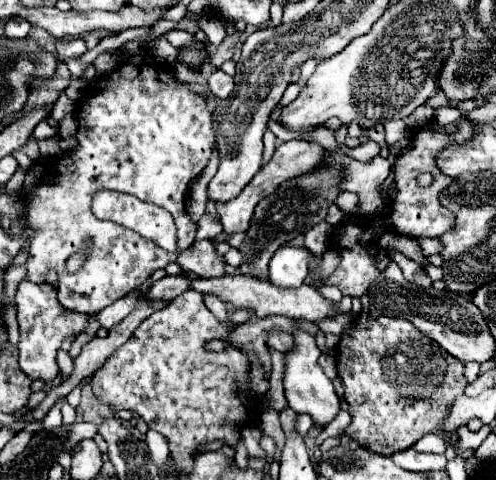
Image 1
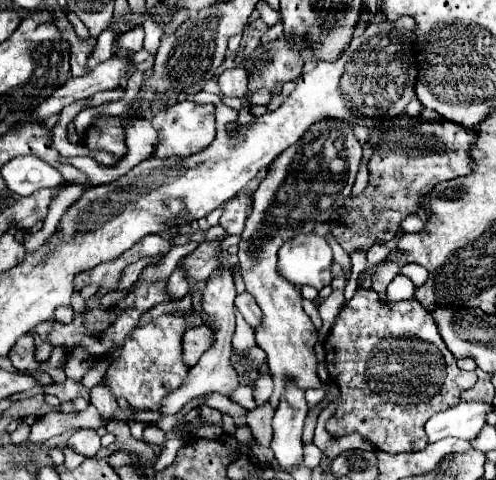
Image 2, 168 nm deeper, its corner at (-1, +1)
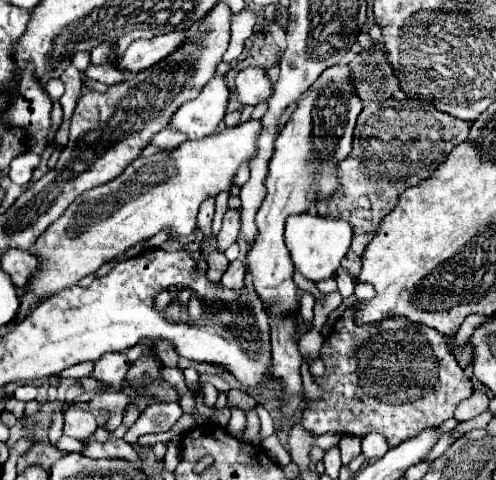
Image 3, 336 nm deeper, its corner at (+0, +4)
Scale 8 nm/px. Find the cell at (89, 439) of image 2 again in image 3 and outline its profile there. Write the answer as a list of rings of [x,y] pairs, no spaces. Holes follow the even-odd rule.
[[[66,406],[64,408],[64,434],[72,436],[76,440],[84,440],[90,434],[94,434],[98,428],[96,418],[92,412],[76,408],[76,406]]]

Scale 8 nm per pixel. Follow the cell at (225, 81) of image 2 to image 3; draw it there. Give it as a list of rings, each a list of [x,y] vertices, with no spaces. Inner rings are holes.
[[[244,68],[236,76],[236,94],[242,104],[256,106],[264,102],[272,92],[272,82],[264,68]]]

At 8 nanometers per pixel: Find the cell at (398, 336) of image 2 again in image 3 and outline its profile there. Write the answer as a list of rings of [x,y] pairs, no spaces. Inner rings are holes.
[[[346,310],[324,340],[320,358],[324,362],[324,376],[314,378],[314,382],[322,388],[322,396],[304,402],[302,406],[302,426],[314,436],[334,432],[362,438],[368,432],[380,432],[394,448],[400,442],[418,436],[422,430],[440,426],[444,420],[452,418],[456,406],[472,394],[472,382],[448,352],[444,336],[434,332],[434,328],[414,324],[402,316],[390,316],[376,324],[358,326],[352,320],[352,312]]]

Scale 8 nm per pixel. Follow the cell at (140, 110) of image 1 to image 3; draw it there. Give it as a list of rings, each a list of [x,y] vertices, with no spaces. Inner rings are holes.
[[[222,76],[212,78],[200,96],[182,104],[182,108],[172,116],[170,126],[184,132],[190,140],[200,140],[204,136],[218,132],[218,126],[226,114],[230,98],[230,88]]]

